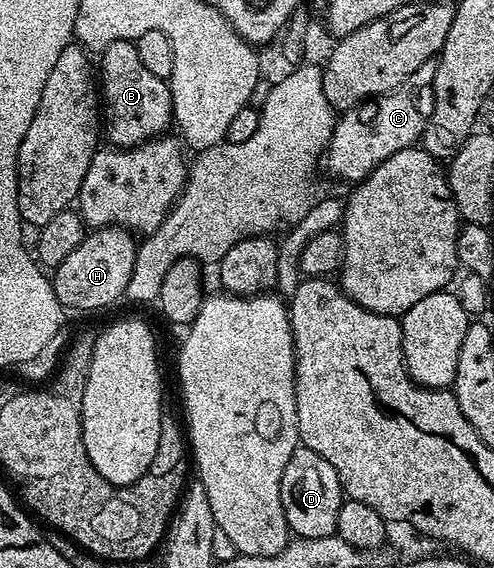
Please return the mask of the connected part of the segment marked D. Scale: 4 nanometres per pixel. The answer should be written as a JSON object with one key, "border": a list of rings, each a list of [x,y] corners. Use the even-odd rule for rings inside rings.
{"border":[[[300,444],[292,452],[288,468],[284,468],[284,476],[280,480],[280,500],[291,535],[300,538],[331,537],[336,531],[336,516],[344,501],[336,468],[332,468],[324,456],[316,456],[312,448]]]}

